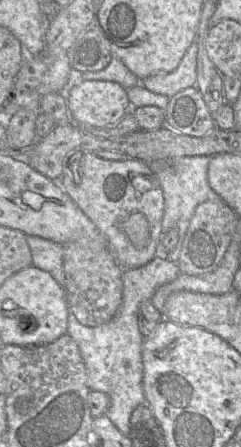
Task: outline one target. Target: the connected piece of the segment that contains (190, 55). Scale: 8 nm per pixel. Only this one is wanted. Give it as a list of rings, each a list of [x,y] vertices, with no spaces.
[[[194,39],[177,68],[172,72],[158,73],[140,80],[149,91],[169,98],[178,92],[197,85],[198,45]]]

